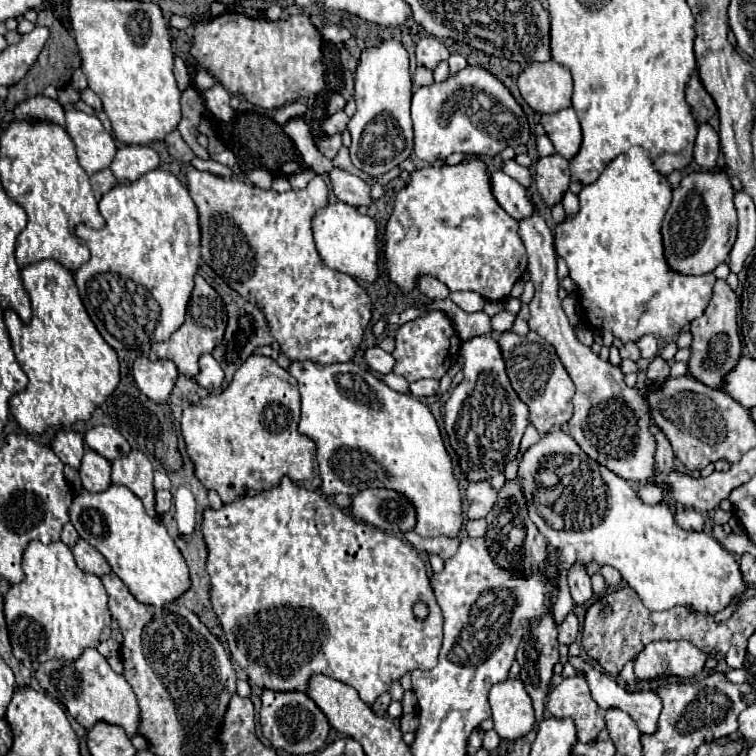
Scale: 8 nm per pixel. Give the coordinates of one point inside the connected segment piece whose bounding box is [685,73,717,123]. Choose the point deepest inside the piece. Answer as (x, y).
(702, 106)

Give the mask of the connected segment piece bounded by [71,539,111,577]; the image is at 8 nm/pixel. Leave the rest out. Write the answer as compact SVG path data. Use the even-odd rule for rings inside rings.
M79 539L71 551L73 551L77 567L83 569L85 573L101 577L101 575L105 575L105 573L111 571L109 565L107 565L107 561L105 561L105 557L95 547L91 547L87 541Z

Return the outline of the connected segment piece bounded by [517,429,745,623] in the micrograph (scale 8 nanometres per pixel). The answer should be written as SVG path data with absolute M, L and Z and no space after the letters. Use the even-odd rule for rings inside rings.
M561 429L547 433L545 437L539 439L539 443L527 449L527 453L519 463L517 479L531 521L535 523L539 533L549 541L549 545L555 547L557 577L555 577L553 617L557 623L563 621L563 617L573 609L569 597L567 573L575 563L589 565L591 561L597 561L601 567L603 565L615 567L621 573L623 581L637 591L645 607L651 611L665 611L675 605L691 605L697 611L717 613L723 611L735 595L745 591L745 583L741 579L741 571L735 557L727 549L723 549L717 539L711 539L711 535L705 533L681 529L675 523L675 515L671 513L671 507L667 503L659 505L643 503L639 493L633 489L629 481L615 475L597 461L589 459L587 453L583 453L581 447L575 443L575 439ZM543 451L555 451L555 455L543 461Z

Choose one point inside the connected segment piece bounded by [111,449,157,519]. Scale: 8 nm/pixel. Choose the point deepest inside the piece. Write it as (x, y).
(134, 470)

